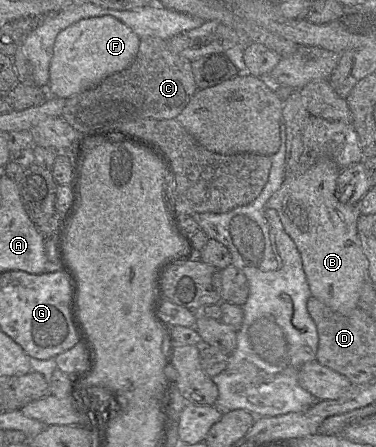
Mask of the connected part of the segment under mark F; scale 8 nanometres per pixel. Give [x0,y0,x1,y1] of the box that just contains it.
[49,16,140,99]

